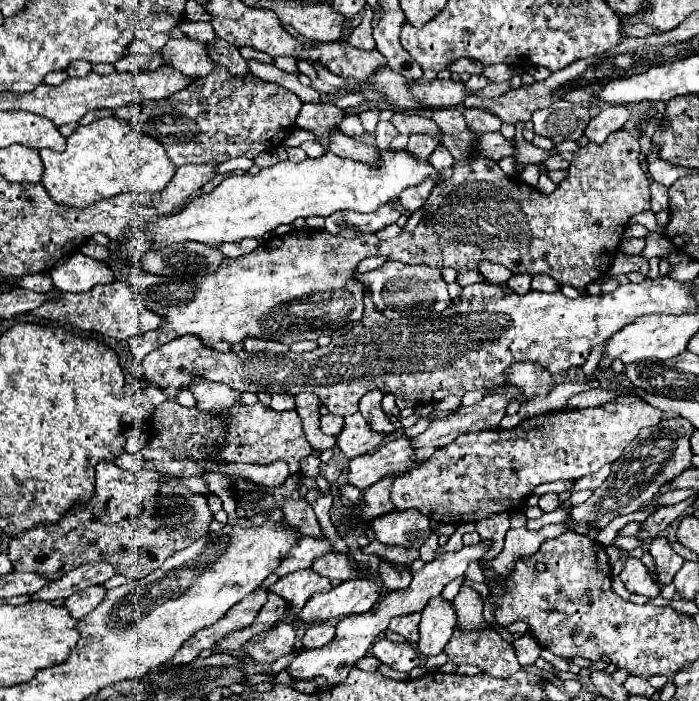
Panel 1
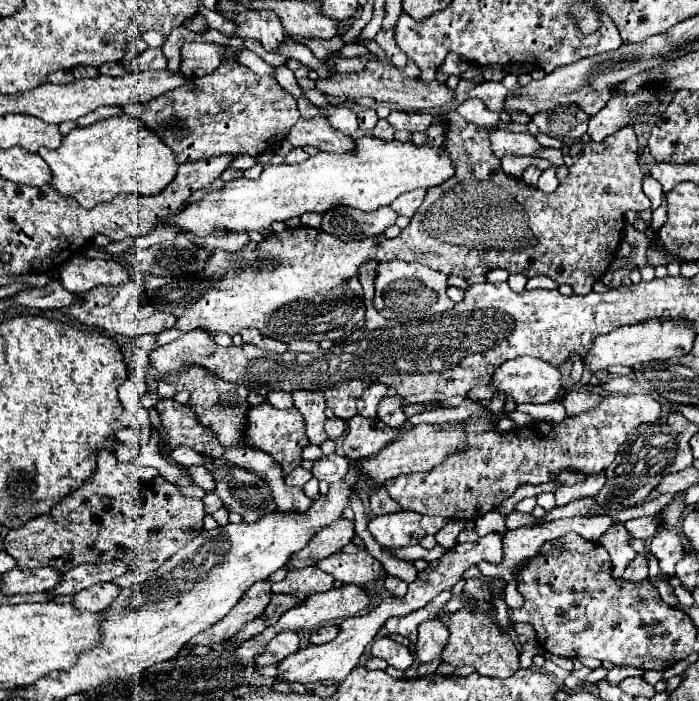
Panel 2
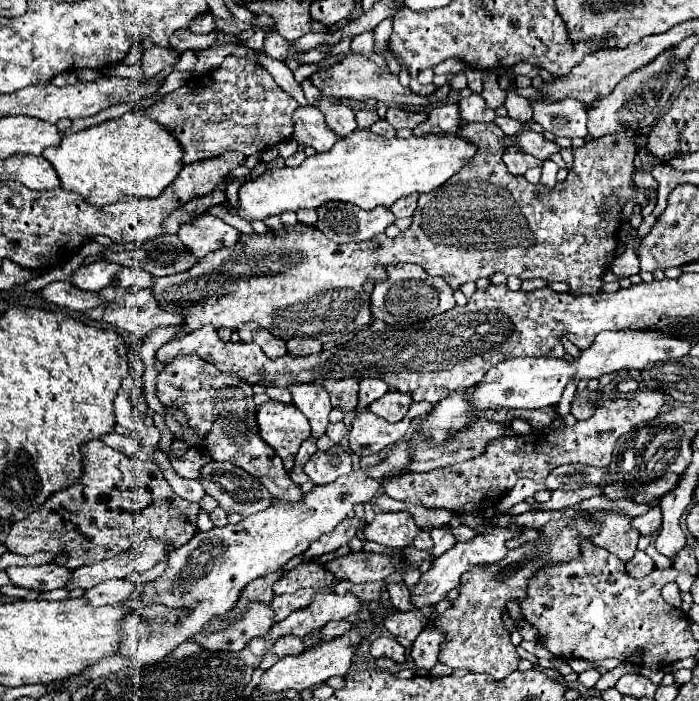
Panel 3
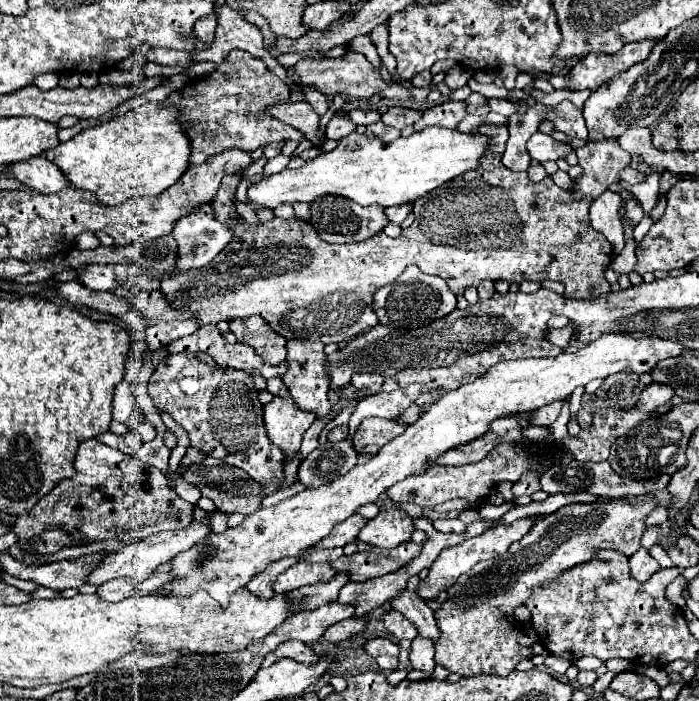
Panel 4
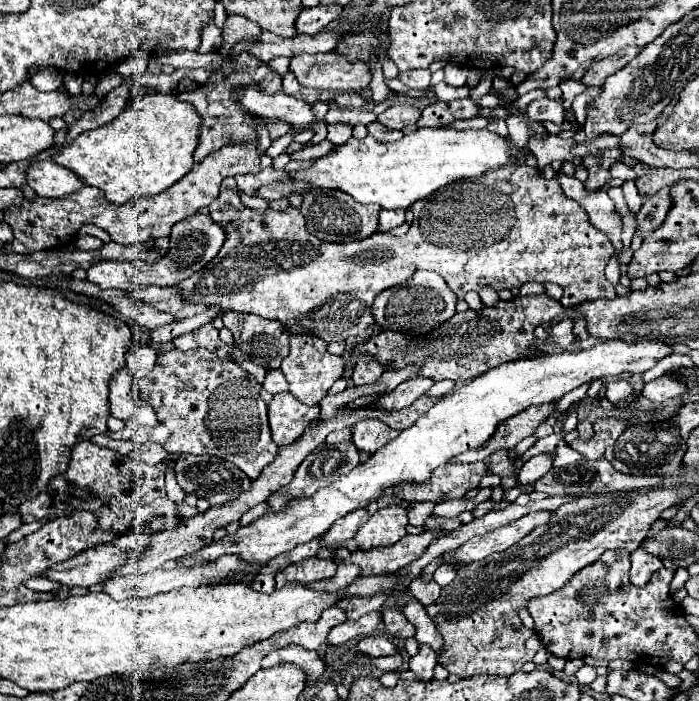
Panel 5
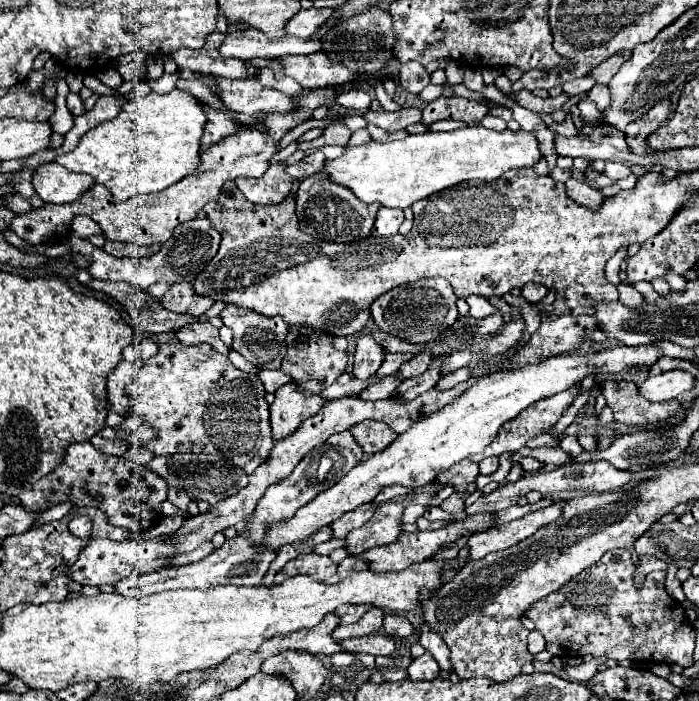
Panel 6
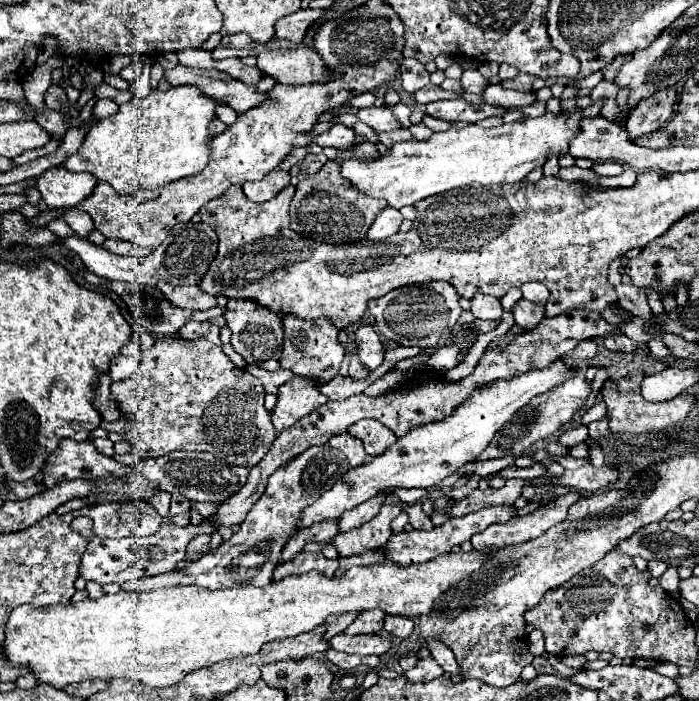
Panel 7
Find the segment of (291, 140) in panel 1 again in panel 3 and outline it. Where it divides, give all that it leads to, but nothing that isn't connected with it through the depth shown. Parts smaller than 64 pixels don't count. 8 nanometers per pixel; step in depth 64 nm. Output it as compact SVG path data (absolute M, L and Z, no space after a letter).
M298 108L294 118L294 134L292 138L302 146L312 146L316 152L328 152L340 140L324 122L324 114L314 108Z

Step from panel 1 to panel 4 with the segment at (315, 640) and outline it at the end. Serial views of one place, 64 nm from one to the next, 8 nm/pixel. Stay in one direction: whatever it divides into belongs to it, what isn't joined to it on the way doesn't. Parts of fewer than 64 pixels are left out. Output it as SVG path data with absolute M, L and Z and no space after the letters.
M348 618L348 620L342 620L342 622L332 624L330 628L326 628L324 640L326 640L326 642L332 642L332 644L338 644L338 642L344 642L344 640L352 638L354 634L366 630L366 626L368 626L368 620Z

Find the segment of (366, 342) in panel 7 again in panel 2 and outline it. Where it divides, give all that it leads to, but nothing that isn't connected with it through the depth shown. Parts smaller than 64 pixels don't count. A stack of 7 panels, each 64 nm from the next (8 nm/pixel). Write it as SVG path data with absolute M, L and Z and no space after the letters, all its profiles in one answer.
M372 384L372 388L366 388L358 400L358 414L364 418L370 418L370 420L376 420L378 418L376 408L378 408L380 400L384 398L386 390L388 388L384 388L384 384Z

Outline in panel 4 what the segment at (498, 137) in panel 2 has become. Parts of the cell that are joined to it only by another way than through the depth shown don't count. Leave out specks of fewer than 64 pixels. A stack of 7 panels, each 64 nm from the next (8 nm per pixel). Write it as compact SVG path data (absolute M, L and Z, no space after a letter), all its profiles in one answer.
M536 132L530 136L528 140L528 152L530 158L536 162L546 162L546 160L558 160L558 158L566 158L568 154L576 152L570 144L562 144L556 142L552 136Z

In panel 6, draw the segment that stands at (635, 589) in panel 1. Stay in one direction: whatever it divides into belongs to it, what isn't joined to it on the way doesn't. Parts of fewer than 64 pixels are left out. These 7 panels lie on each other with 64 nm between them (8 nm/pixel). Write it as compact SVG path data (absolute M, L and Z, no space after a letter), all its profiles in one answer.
M638 556L638 566L636 566L636 574L634 574L634 584L642 586L644 578L654 572L654 570L666 570L666 562L656 558L656 556Z

